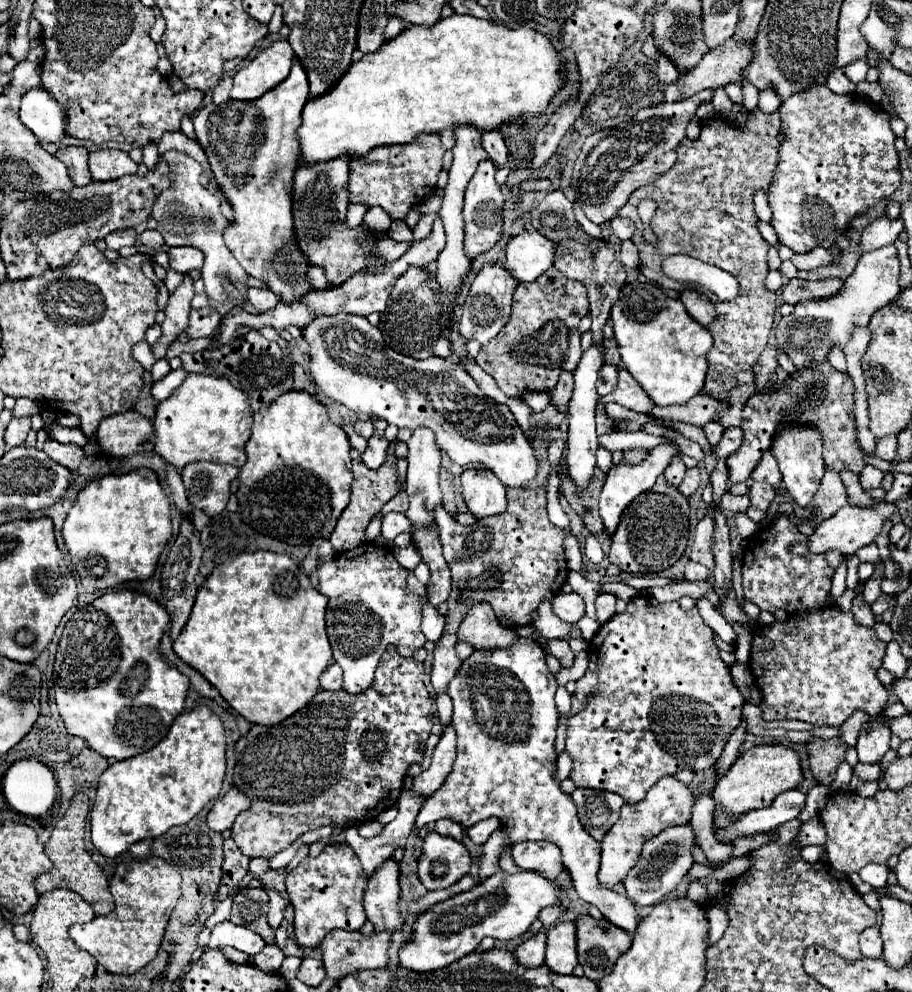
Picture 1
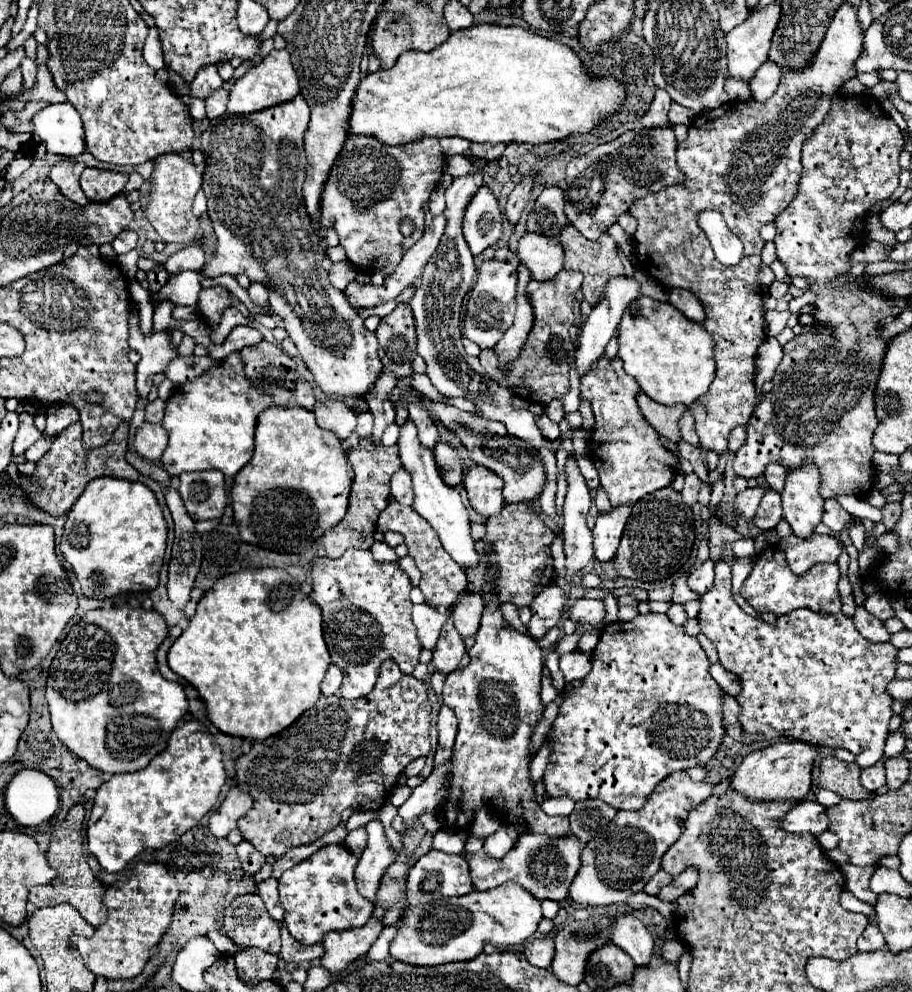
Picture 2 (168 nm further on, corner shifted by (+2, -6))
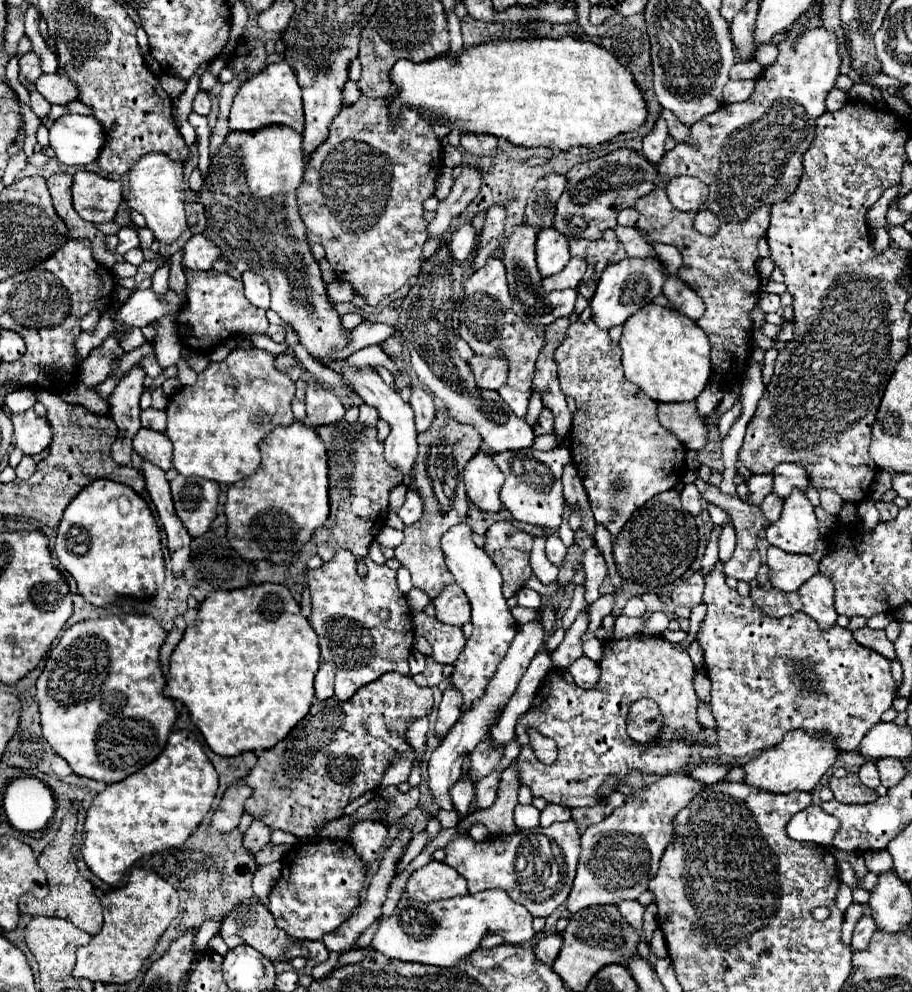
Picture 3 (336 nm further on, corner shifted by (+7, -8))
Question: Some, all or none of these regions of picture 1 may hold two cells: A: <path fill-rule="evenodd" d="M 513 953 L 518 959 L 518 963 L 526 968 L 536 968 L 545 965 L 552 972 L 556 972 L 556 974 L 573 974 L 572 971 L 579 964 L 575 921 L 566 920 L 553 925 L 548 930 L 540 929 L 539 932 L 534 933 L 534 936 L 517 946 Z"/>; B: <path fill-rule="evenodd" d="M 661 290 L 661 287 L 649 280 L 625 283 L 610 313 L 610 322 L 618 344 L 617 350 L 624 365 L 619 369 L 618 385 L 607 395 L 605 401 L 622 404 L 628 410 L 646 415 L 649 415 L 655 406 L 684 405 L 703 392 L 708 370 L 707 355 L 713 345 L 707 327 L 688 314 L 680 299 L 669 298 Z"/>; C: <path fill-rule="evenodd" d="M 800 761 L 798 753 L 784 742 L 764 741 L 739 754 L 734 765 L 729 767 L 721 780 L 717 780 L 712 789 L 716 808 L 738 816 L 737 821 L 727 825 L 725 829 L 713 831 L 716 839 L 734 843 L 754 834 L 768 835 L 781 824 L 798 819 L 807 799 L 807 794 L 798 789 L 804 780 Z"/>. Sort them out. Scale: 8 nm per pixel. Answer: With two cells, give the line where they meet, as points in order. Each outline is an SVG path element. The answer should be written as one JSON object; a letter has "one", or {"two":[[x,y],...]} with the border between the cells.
{"A":{"two":[[547,930],[545,947],[544,964]]},"B":{"two":[[623,368],[633,377],[655,405]]},"C":{"two":[[797,789],[792,788],[783,791],[769,805],[750,809],[738,816]]}}

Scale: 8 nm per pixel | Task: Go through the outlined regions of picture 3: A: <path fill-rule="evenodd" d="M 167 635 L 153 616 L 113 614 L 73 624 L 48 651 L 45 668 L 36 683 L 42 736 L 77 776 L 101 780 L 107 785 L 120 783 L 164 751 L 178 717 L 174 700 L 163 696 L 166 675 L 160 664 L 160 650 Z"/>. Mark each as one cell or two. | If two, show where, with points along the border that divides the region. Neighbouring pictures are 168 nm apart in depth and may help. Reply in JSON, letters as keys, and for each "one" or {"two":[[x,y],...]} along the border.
{"A":"one"}

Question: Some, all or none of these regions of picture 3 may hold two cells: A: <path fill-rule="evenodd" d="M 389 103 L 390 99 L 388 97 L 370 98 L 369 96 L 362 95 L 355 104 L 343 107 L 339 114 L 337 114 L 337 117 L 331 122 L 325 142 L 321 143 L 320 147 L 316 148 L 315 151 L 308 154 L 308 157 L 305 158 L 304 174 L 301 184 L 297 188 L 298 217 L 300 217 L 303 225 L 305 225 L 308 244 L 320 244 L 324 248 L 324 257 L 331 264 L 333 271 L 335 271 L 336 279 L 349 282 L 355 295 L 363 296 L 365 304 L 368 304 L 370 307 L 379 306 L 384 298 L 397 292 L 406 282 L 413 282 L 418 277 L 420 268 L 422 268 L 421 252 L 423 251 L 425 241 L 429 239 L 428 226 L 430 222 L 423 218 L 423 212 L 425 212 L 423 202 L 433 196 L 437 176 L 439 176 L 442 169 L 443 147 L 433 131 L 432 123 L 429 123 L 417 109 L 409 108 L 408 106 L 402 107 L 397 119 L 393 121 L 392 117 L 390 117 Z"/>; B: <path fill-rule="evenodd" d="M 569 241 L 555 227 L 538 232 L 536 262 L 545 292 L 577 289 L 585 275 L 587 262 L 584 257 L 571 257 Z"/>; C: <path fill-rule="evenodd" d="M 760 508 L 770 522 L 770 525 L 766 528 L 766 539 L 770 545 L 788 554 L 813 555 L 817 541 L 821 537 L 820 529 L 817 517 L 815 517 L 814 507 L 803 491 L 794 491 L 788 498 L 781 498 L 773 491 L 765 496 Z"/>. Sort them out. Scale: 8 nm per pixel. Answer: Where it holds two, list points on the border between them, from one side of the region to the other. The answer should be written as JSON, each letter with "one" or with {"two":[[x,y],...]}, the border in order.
{"A":"one","B":{"two":[[572,257],[558,272],[542,277]]},"C":{"two":[[784,498],[779,517],[770,523]]}}

